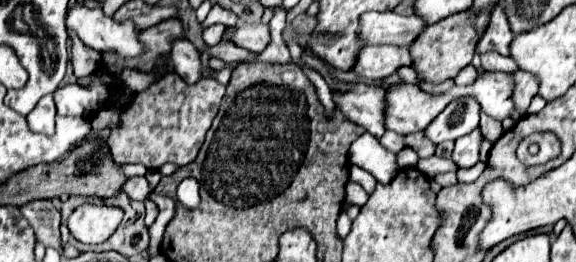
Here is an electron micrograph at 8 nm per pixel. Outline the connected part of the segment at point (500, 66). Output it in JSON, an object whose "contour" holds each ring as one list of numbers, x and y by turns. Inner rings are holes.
{"contour":[[486,52,486,54,480,54,482,58,482,66,484,70,490,70,490,72,506,72,506,74,514,74,516,70,520,70,520,66,512,60,512,58,506,58,506,56,500,56,498,52]]}

